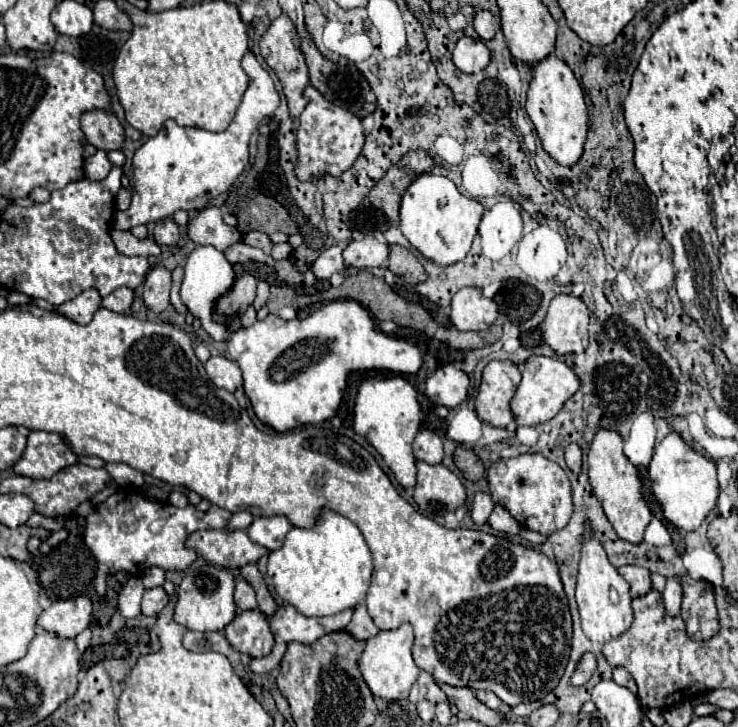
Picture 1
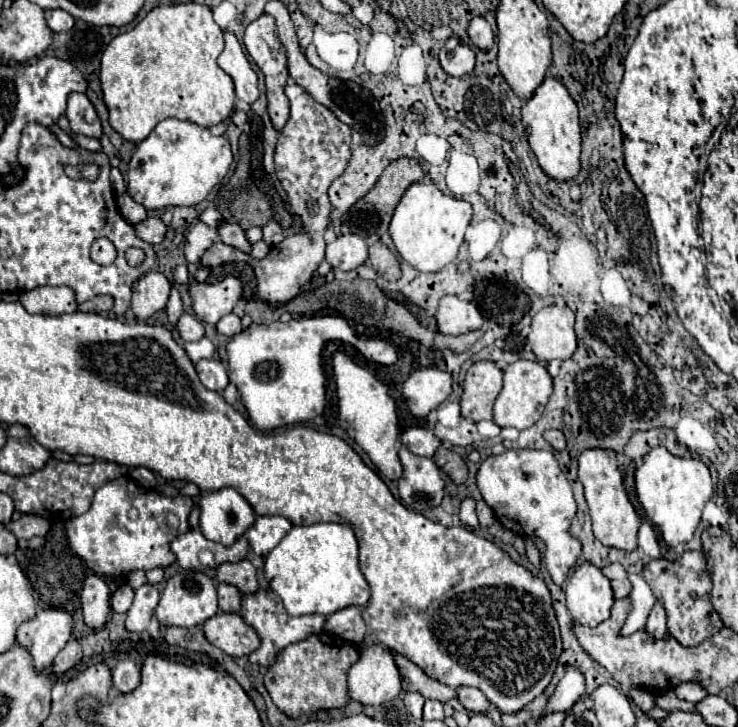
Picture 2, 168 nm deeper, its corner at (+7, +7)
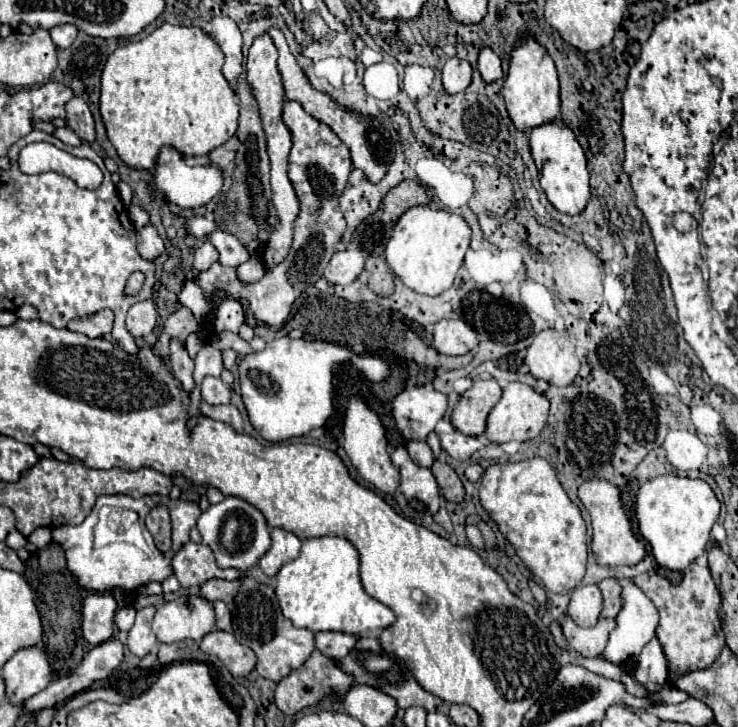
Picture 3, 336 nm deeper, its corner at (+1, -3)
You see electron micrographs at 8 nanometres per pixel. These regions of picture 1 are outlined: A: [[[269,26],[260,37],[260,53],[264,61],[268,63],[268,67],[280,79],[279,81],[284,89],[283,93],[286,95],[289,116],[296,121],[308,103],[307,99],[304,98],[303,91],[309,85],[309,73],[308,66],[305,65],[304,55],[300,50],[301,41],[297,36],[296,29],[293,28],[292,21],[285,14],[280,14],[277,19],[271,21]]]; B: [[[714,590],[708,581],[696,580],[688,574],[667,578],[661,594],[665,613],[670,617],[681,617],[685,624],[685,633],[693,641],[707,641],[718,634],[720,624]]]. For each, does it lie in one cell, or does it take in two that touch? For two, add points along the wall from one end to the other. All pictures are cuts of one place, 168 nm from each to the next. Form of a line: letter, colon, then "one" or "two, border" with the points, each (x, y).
A: one
B: two, border (675, 576), (681, 588), (679, 615)

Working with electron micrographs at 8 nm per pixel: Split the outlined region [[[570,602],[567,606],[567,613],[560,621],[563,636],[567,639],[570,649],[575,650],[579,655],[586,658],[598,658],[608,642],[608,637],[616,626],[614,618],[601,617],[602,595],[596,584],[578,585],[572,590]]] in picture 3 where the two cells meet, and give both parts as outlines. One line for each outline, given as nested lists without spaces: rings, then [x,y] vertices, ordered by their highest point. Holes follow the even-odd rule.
[[[596,584],[578,585],[572,590],[567,613],[571,619],[584,628],[595,626],[601,617],[602,595]]]
[[[566,615],[560,621],[560,625],[570,649],[575,650],[582,657],[598,658],[601,657],[602,650],[605,649],[609,634],[615,628],[616,622],[614,618],[600,617],[595,626],[584,628],[578,626],[569,615]]]

